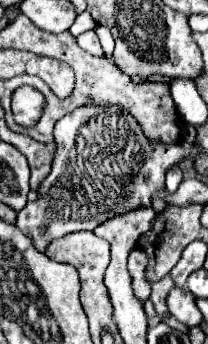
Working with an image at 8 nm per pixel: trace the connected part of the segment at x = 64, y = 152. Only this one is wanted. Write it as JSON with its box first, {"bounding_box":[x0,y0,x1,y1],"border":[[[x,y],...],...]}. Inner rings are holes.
{"bounding_box":[16,104,192,252],"border":[[[108,104],[82,106],[66,114],[56,122],[54,138],[56,138],[56,150],[52,156],[50,174],[42,180],[38,198],[28,206],[24,206],[16,218],[16,226],[32,240],[32,244],[40,252],[44,252],[52,240],[62,238],[70,232],[94,230],[96,226],[100,226],[104,220],[110,220],[112,216],[132,212],[132,208],[152,206],[152,198],[158,196],[164,188],[166,170],[180,164],[192,154],[190,142],[164,146],[164,148],[158,144],[150,144],[144,138],[138,122],[132,120],[132,116],[126,110],[120,110],[118,106],[108,106]]]}

